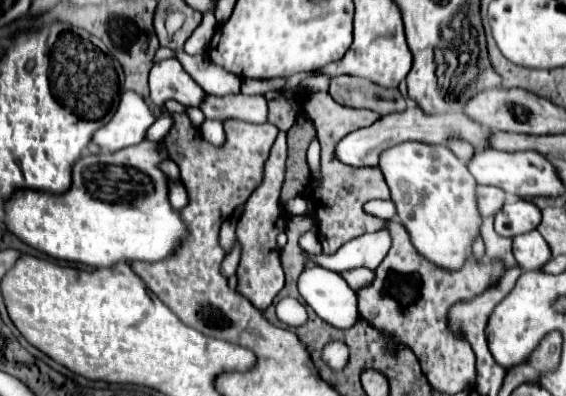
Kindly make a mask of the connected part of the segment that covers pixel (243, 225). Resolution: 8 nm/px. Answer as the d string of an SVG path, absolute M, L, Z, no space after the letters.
M279 131L271 155L265 163L263 183L251 193L251 197L245 203L243 217L237 223L237 241L241 243L241 263L237 269L237 291L245 295L259 311L265 311L275 295L283 289L283 269L281 269L281 249L277 245L277 235L285 231L287 227L287 213L283 211L279 203L279 193L283 185L285 175L285 163L287 161L287 134Z

